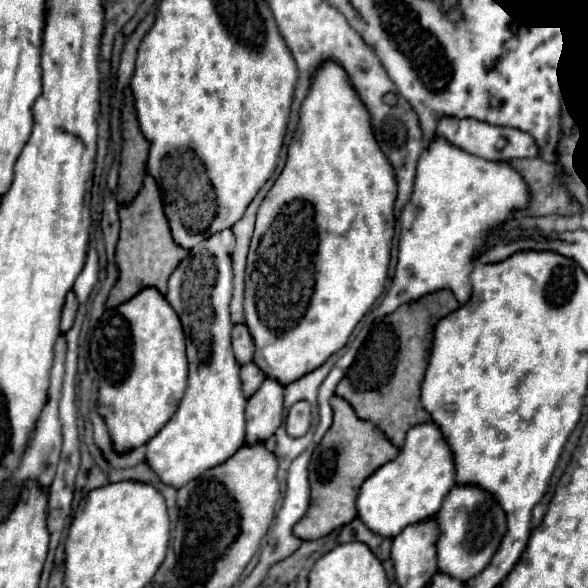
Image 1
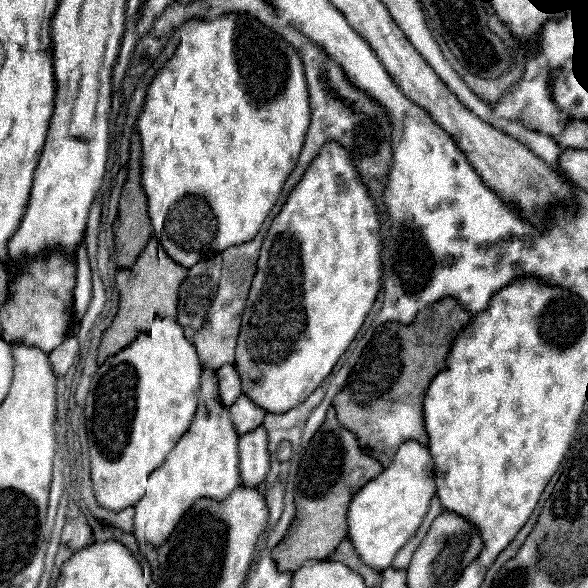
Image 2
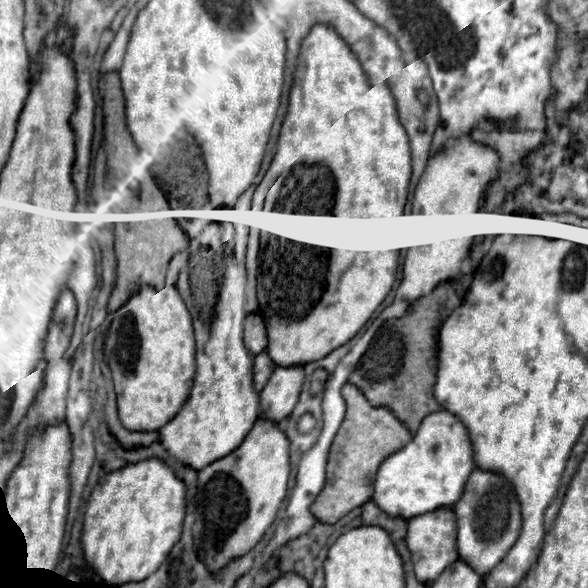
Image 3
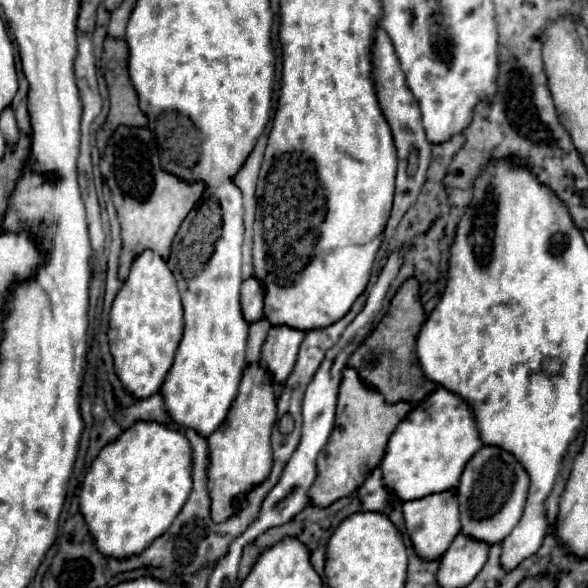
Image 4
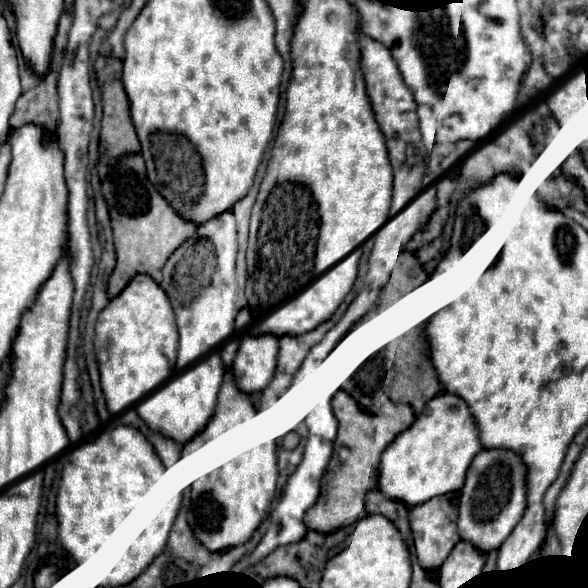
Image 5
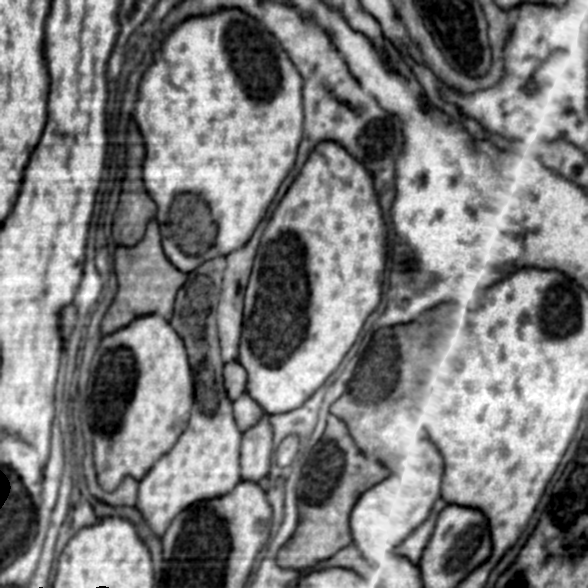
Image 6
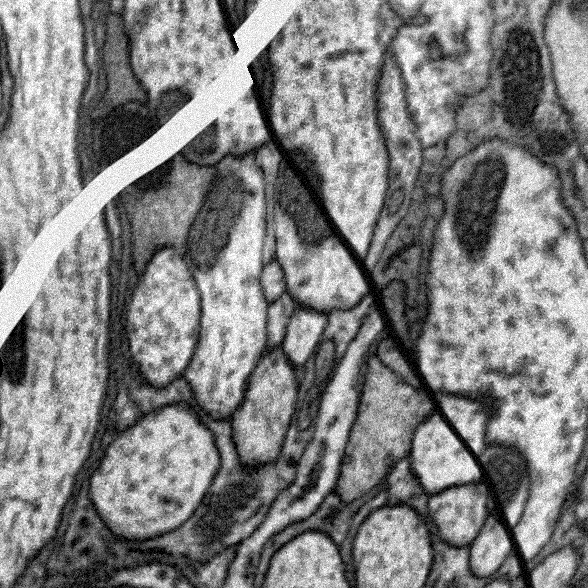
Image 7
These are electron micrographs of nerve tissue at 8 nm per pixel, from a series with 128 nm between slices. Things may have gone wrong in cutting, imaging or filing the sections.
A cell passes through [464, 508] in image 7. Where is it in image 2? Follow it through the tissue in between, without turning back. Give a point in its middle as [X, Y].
[394, 587]

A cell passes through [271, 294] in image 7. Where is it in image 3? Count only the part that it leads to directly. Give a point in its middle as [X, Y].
[255, 333]

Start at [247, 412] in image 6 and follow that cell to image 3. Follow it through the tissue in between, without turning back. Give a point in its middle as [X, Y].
[263, 368]

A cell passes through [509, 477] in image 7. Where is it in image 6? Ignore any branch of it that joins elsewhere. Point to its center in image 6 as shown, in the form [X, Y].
[448, 559]

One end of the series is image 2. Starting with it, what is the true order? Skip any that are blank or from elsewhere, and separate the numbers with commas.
2, 6, 1, 3, 5, 4, 7

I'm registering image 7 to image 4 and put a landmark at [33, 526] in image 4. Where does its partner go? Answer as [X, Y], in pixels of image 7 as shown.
[37, 526]

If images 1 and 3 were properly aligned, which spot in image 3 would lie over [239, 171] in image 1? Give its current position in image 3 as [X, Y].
[237, 166]

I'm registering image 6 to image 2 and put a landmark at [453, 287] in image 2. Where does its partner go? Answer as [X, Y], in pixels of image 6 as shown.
[454, 301]

